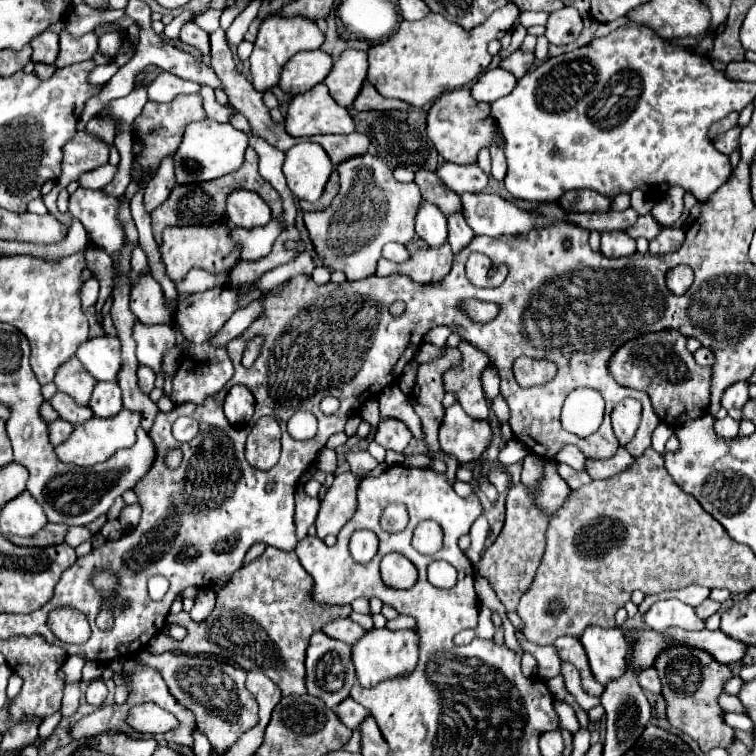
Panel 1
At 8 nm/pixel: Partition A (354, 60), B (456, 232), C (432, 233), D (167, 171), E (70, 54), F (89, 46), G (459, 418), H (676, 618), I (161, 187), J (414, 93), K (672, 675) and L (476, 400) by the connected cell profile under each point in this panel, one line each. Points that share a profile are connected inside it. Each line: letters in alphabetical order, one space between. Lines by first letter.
A
B
C
D I
E F
G
H
J
K
L

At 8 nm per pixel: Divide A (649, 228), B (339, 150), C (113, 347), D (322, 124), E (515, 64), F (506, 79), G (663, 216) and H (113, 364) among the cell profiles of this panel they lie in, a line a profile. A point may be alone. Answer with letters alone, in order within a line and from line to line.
A
B
C H
D
E
F
G

